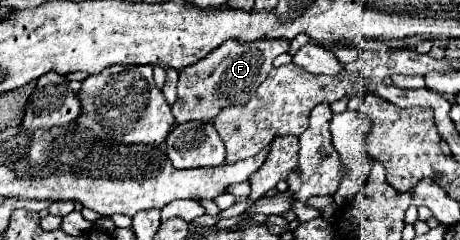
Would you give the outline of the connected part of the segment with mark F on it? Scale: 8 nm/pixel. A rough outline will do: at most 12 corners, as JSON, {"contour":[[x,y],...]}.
{"contour":[[226,40],[178,80],[176,124],[246,104],[290,40]]}

